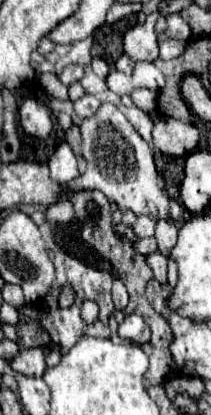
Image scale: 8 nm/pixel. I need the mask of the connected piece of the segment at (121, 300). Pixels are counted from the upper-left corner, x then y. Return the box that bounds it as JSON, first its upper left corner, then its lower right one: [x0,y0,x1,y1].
[112,277,129,309]

